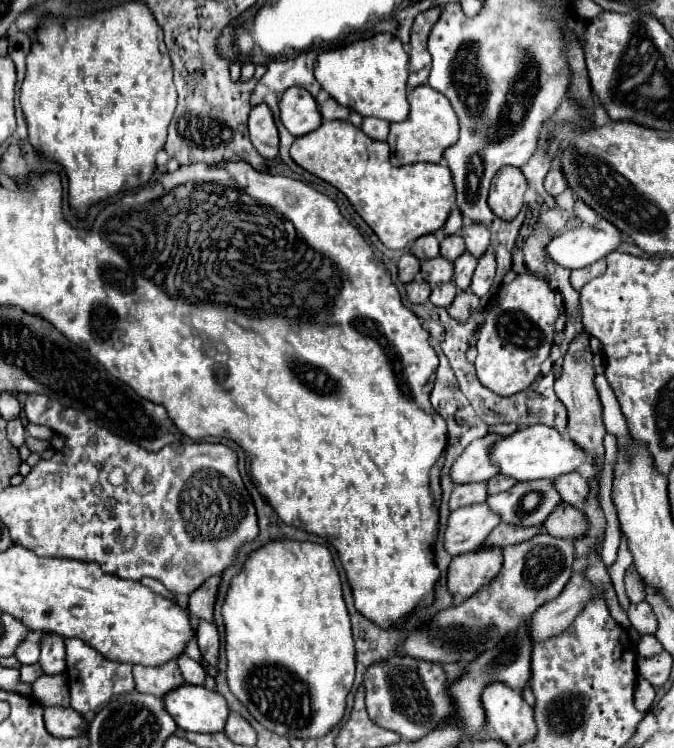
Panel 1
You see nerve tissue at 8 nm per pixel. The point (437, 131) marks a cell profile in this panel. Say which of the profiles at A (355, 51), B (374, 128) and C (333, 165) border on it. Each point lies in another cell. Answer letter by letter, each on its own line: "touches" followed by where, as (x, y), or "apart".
A: touches (408, 109)
B: touches (389, 132)
C: touches (406, 164)

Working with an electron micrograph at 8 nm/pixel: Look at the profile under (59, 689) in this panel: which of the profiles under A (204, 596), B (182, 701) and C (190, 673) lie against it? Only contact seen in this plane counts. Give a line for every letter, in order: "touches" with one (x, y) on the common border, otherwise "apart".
A: apart
B: apart
C: apart

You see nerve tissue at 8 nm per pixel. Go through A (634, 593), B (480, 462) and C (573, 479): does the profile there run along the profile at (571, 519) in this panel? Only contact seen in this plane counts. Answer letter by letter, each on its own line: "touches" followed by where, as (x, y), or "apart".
A: apart
B: apart
C: touches (570, 504)

